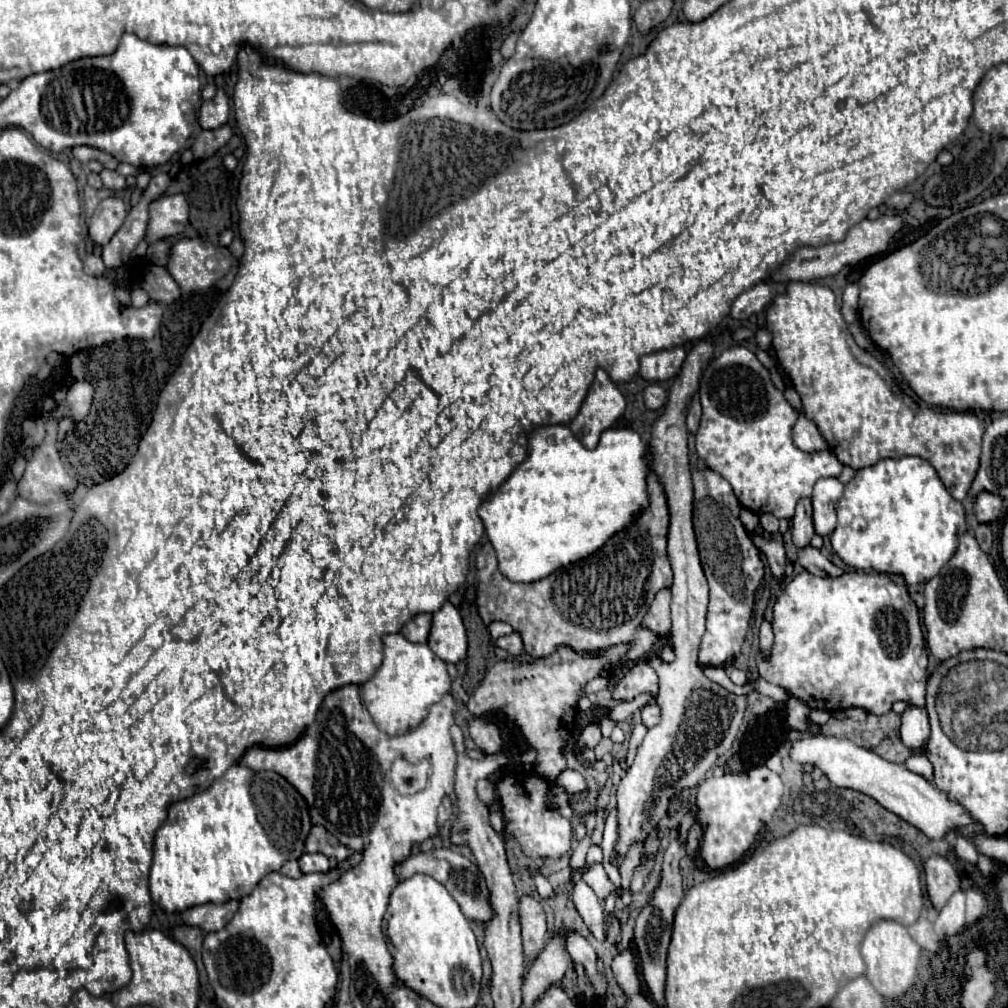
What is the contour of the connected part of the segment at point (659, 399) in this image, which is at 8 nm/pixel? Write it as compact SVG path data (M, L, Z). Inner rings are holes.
M648 384L644 388L644 404L650 408L650 410L658 410L660 406L664 406L666 402L666 392L662 386L658 384Z

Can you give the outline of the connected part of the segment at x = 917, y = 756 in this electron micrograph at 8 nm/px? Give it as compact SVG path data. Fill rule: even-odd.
M914 752L908 760L906 760L906 768L912 770L914 774L920 774L924 776L928 782L934 780L934 768L930 764L930 760L922 754L922 752Z

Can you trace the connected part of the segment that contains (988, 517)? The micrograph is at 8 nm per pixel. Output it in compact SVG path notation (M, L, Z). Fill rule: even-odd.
M980 492L980 496L976 498L976 504L974 504L974 514L976 514L976 520L980 524L996 522L1000 516L1000 510L1002 510L1000 496L990 494L990 492Z

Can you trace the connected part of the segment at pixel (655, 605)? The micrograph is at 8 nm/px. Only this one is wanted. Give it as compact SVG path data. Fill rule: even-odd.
M668 588L660 590L642 620L642 628L652 630L658 638L668 636L670 632L670 598L672 596Z

